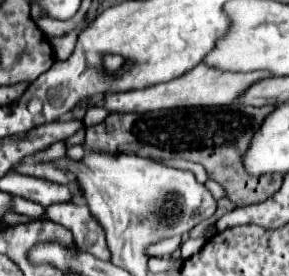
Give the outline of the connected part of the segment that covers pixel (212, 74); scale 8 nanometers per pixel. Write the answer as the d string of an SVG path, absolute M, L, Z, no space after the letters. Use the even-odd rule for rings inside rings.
M201 63L199 67L191 69L189 73L167 81L167 83L159 83L159 85L151 85L151 87L143 87L143 89L131 89L131 91L117 91L117 93L109 93L105 95L101 101L97 101L97 105L105 107L107 111L159 111L159 109L175 109L175 107L205 107L205 105L231 105L233 101L237 101L253 83L261 81L261 79L269 79L273 77L273 73L269 71L249 71L249 73L233 73L233 71L221 71L221 69L213 69L205 63Z

